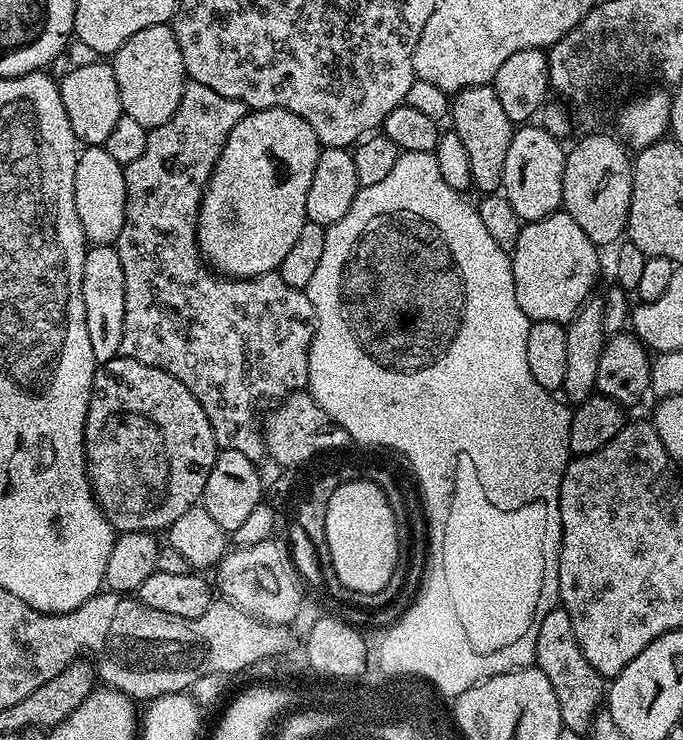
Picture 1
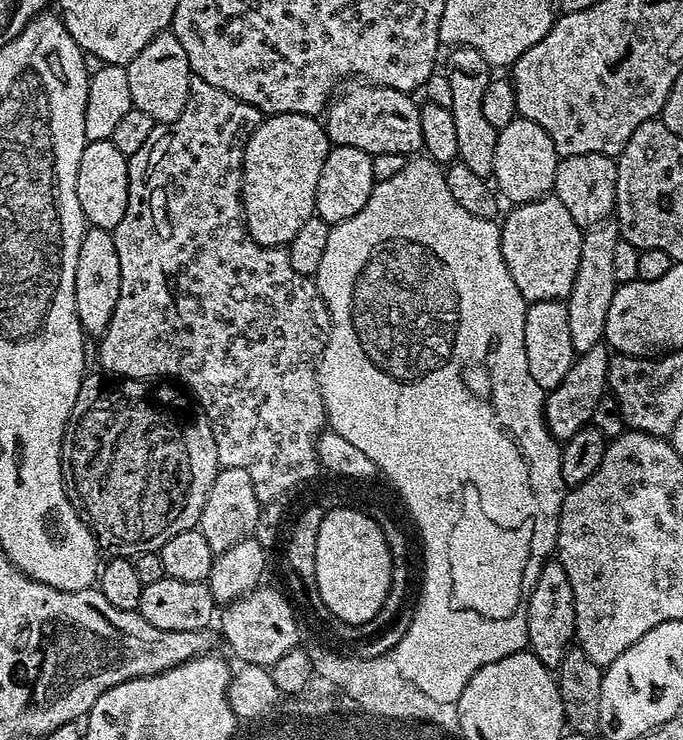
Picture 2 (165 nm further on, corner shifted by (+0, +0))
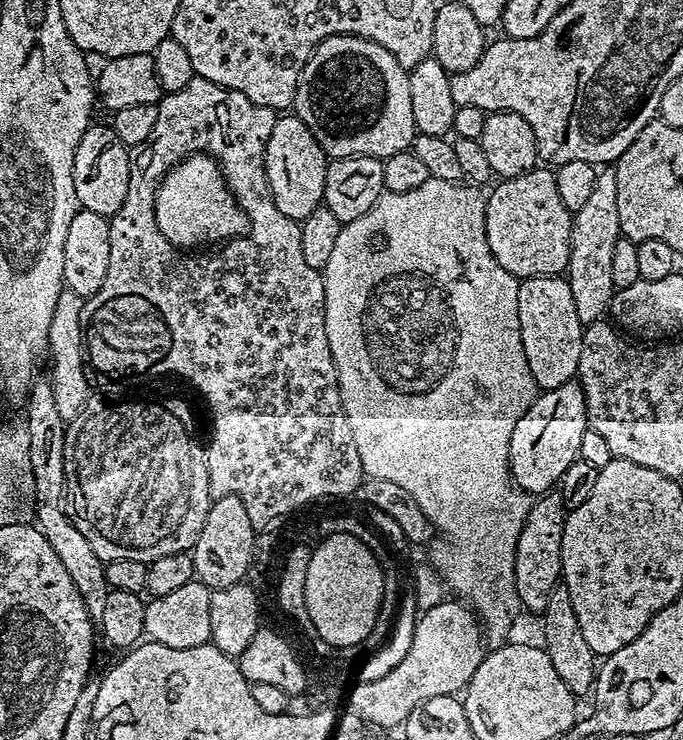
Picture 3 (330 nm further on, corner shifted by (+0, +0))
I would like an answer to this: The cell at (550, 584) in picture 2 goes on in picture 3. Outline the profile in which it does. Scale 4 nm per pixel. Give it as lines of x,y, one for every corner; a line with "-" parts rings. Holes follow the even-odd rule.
552,490
535,501
518,536
514,558
514,586
525,609
543,613
554,590
562,584
562,530
566,509
559,491

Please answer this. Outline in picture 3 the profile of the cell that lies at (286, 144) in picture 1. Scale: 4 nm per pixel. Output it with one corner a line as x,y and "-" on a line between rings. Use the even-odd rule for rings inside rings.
294,114
281,115
274,122
270,142
266,142
264,163
274,206
278,206
278,210
282,210
286,218
297,222
304,220
306,214
314,214
314,210
324,202
326,170
329,163
330,157
324,153
322,146
318,146
318,138
310,134
306,122
302,122

